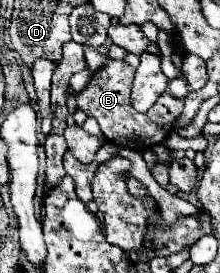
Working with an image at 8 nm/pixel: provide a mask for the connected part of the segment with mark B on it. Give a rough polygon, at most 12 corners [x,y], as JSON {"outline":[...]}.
{"outline":[[109,59],[77,107],[119,147],[147,151],[169,135],[183,101],[163,93],[133,109],[133,67]]}

